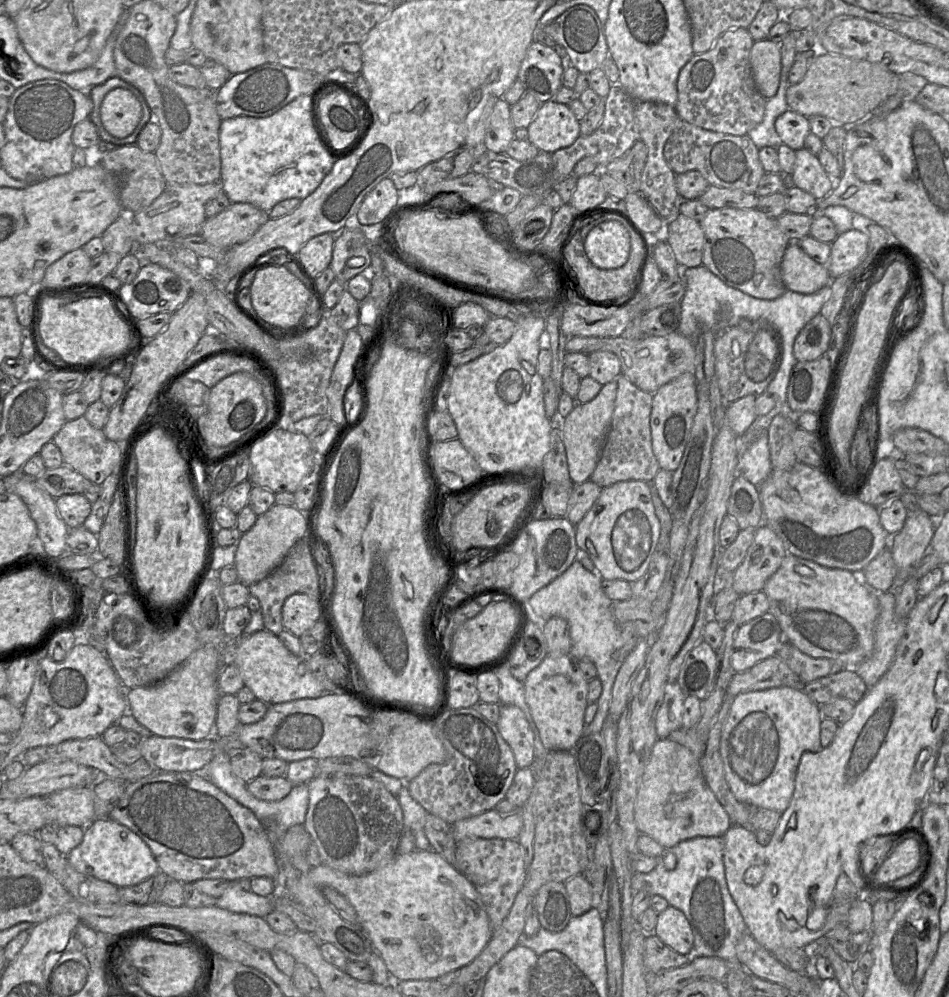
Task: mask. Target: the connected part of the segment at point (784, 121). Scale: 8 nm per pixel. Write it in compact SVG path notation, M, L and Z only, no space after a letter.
M791 109L781 114L774 125L782 143L794 151L804 147L805 138L811 132L809 118Z

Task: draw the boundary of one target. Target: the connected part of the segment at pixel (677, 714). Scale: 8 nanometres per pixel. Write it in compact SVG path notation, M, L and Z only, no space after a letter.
M677 681L665 687L663 702L656 715L656 733L665 739L671 732L682 727L682 715L686 695Z

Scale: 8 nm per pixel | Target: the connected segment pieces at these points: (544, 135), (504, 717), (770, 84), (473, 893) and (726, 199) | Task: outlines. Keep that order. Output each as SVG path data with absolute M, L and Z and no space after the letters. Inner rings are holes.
M554 100L541 104L527 129L528 140L549 153L572 145L580 136L580 122L569 106Z
M501 704L496 726L510 746L518 769L529 768L535 759L534 733L523 711L514 705Z
M768 39L755 41L750 52L754 82L760 94L770 99L776 95L781 74L781 45Z
M432 849L414 850L407 854L398 854L384 867L360 876L348 875L321 864L311 868L307 873L307 878L316 887L330 886L336 889L350 902L357 912L360 926L367 938L370 940L373 949L377 951L383 959L390 976L396 978L398 981L438 979L451 971L461 969L479 956L493 936L487 912L474 885L463 873L448 863L441 855L437 854Z
M712 185L698 199L709 209L755 209L758 204L758 196L756 194L749 194L739 189Z

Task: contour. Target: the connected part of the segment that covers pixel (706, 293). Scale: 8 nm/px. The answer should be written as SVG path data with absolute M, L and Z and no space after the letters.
M703 265L694 268L682 268L682 277L685 281L686 290L680 301L681 319L678 332L692 342L695 342L703 330L721 333L725 329L737 326L741 319L765 321L773 329L780 340L782 355L779 368L766 391L773 397L775 407L767 415L759 418L772 419L775 415L786 410L786 394L790 373L797 362L793 352L795 338L801 329L820 313L822 306L831 295L830 284L812 294L801 294L786 290L780 297L768 300L755 298L728 286Z

